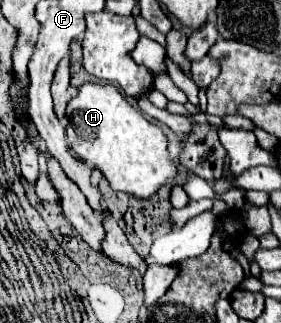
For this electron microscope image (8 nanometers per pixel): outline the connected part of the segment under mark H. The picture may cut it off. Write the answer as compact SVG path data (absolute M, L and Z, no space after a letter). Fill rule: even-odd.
M84 83L66 107L68 143L90 167L102 171L114 191L136 199L150 199L158 189L178 175L168 155L168 137L162 129L144 119L114 85Z

